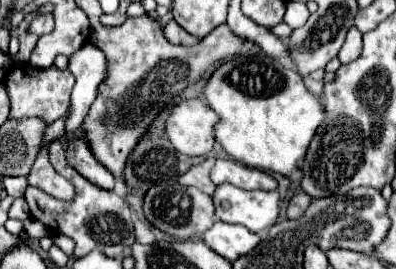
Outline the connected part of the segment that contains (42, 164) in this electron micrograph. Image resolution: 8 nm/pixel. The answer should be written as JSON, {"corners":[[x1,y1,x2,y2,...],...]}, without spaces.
{"corners":[[49,145,41,147,31,167,29,181,37,189,51,193,51,197,63,197,63,201,71,201,71,193,75,193,75,189,71,189,71,183,65,177,59,177,59,173,55,173,53,165,49,163]]}

